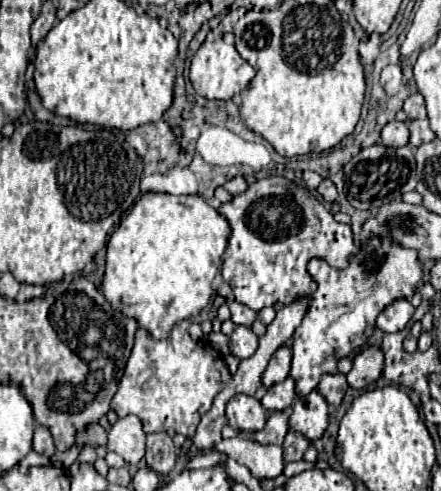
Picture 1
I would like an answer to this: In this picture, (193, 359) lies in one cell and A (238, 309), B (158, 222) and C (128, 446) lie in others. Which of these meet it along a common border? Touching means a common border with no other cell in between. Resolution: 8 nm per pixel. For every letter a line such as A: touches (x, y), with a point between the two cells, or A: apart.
A: apart
B: touches (156, 338)
C: touches (139, 418)

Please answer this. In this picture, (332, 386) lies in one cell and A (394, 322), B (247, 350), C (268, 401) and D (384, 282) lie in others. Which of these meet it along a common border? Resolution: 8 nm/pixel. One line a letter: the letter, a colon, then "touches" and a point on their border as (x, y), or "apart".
A: apart
B: apart
C: apart
D: touches (324, 374)

